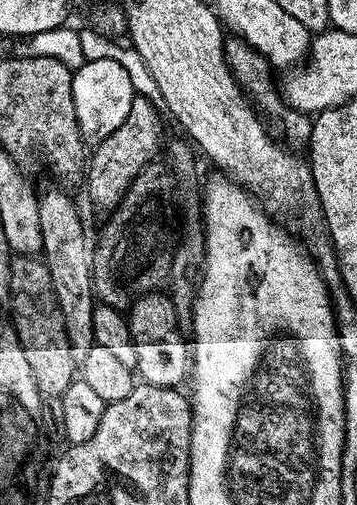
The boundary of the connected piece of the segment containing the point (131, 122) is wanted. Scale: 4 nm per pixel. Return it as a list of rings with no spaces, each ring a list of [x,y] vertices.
[[[137,94],[133,100],[128,101],[121,123],[109,132],[114,131],[94,152],[92,149],[88,157],[89,200],[95,207],[102,208],[102,213],[112,212],[125,196],[131,182],[147,165],[158,159],[157,151],[161,148],[161,116],[157,113],[158,105],[154,104],[143,94]]]

